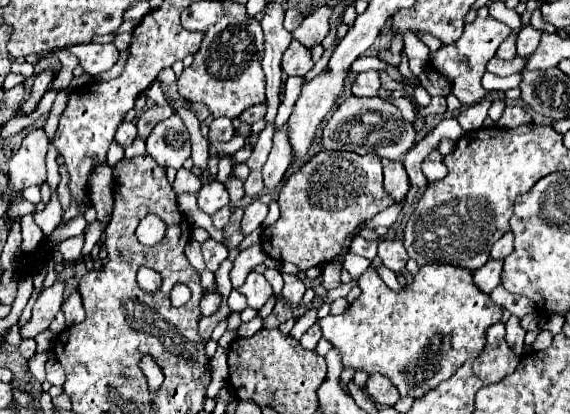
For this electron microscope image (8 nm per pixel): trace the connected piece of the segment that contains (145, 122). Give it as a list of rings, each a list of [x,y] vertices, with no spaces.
[[[153,106],[149,110],[145,110],[139,120],[137,120],[137,130],[139,130],[139,138],[147,138],[151,134],[151,130],[155,128],[155,124],[159,120],[165,120],[169,118],[173,112],[171,112],[171,106]]]

